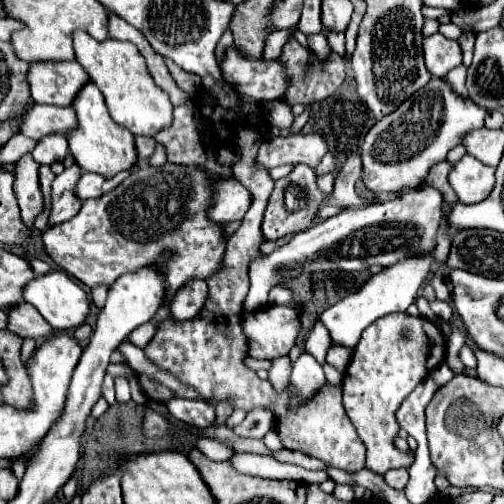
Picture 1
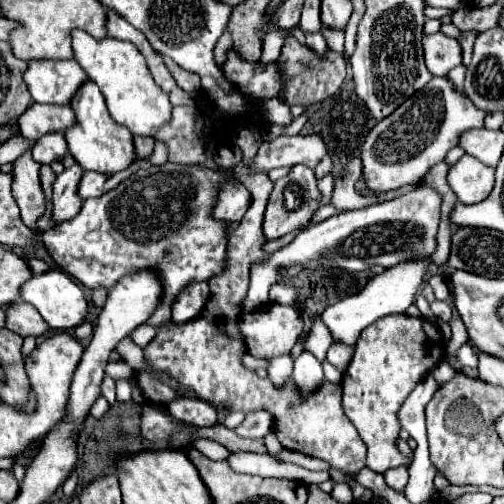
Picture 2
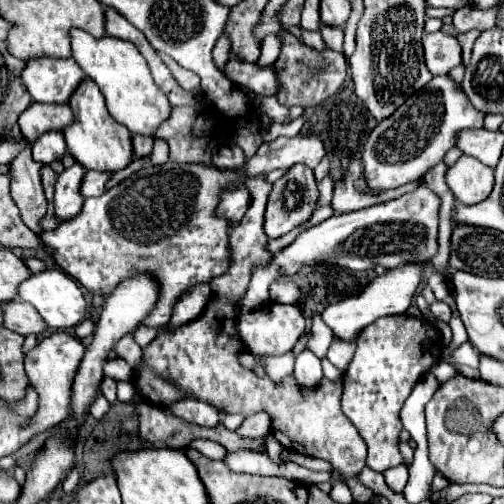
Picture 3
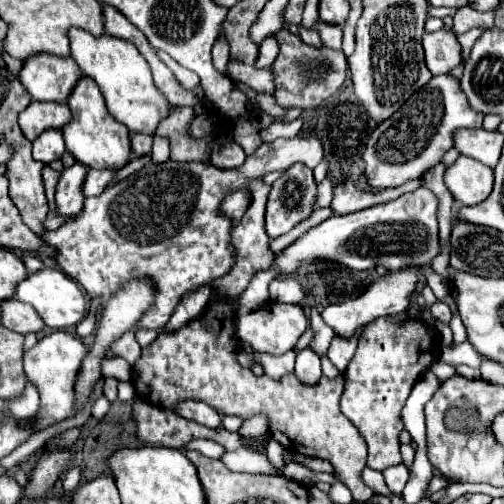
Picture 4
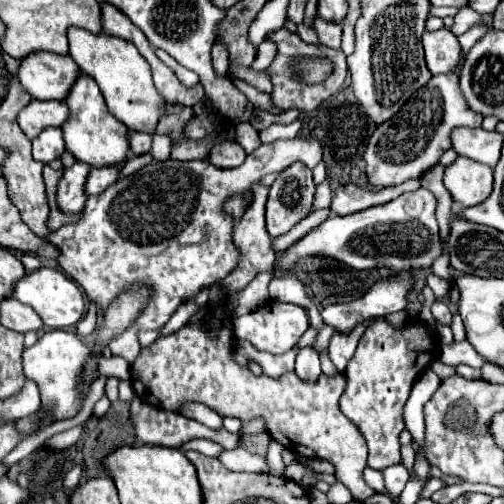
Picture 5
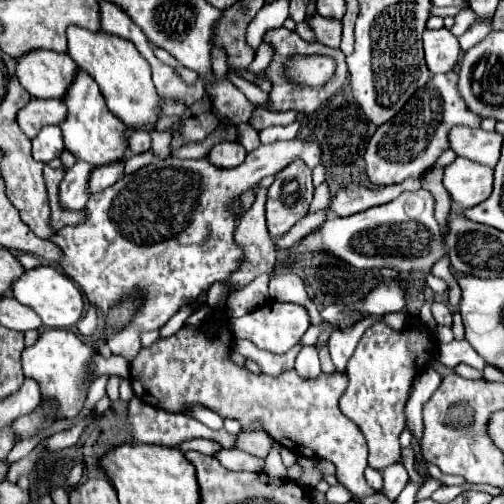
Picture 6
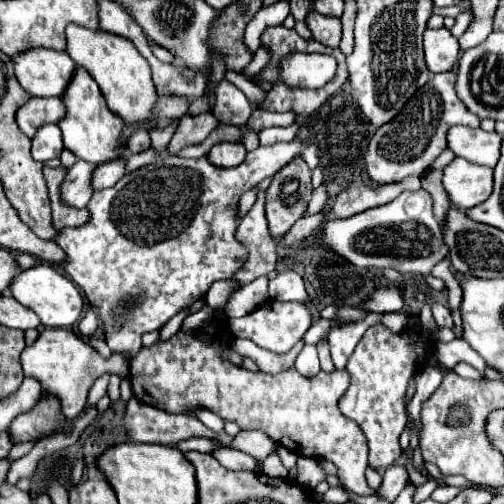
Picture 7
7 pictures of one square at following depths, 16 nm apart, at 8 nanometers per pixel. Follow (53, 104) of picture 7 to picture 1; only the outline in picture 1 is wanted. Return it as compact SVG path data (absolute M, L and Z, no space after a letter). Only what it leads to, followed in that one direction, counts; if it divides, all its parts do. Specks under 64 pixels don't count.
M34 104L28 112L20 118L20 132L32 140L40 140L40 136L60 132L66 134L76 126L76 112L68 106L48 106L48 104Z

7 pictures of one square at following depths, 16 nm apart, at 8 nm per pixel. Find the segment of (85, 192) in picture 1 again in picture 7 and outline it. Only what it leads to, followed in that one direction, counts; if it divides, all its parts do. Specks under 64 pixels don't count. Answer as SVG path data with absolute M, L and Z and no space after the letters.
M118 156L114 160L108 160L106 164L100 164L94 172L94 190L100 190L100 188L110 188L112 184L116 184L124 172L126 172L126 156Z

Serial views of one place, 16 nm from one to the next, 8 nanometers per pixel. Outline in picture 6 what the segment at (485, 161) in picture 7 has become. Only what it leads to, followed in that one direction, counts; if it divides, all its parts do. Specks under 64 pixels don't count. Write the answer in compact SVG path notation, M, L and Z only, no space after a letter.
M452 128L450 132L450 148L456 156L468 158L472 162L494 168L500 158L502 136L498 132L486 132L482 128Z

